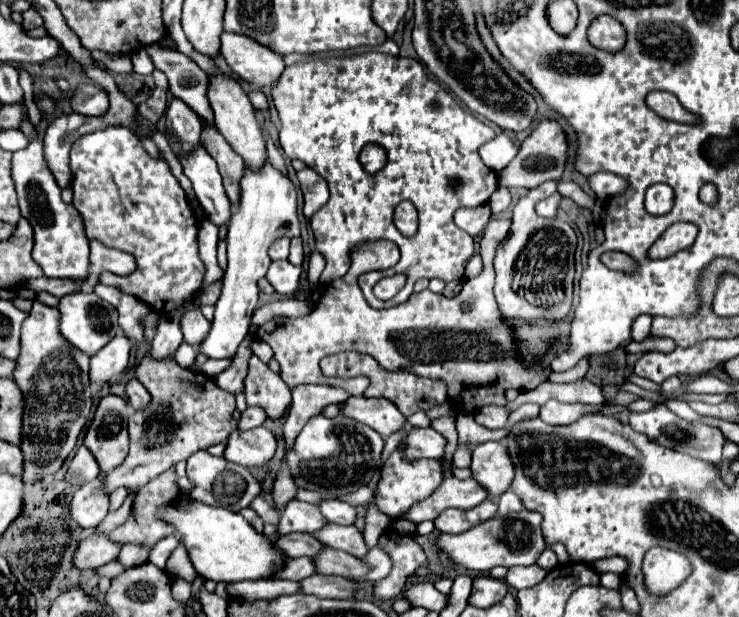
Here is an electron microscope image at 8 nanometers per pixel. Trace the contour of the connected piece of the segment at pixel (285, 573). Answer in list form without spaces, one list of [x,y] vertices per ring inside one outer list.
[[[289,558],[289,560],[285,560],[285,566],[281,568],[281,572],[277,572],[275,576],[281,580],[299,582],[313,574],[317,574],[317,570],[315,570],[315,564],[311,558]]]

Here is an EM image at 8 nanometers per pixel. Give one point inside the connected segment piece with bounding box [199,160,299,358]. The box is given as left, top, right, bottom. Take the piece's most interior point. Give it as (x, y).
(267, 211)

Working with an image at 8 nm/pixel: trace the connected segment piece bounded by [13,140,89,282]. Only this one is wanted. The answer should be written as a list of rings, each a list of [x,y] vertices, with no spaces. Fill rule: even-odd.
[[[33,140],[25,150],[13,154],[13,180],[19,194],[21,216],[31,222],[35,232],[33,260],[43,268],[47,278],[77,278],[85,282],[89,274],[89,242],[83,220],[73,204],[61,200],[61,188],[45,162],[41,140]]]

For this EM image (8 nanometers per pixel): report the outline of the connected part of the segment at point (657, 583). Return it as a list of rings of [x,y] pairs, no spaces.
[[[657,546],[645,554],[642,571],[647,590],[661,595],[676,589],[691,574],[691,564],[681,552]]]

